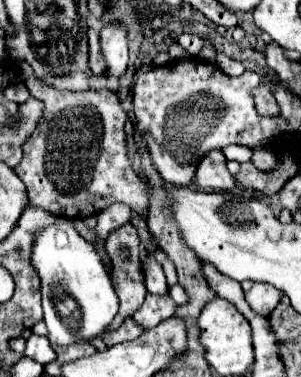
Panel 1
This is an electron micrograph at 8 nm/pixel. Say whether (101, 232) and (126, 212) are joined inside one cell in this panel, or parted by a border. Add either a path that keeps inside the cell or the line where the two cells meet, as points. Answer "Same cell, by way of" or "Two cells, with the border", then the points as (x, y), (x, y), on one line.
Same cell, by way of (106, 216)

